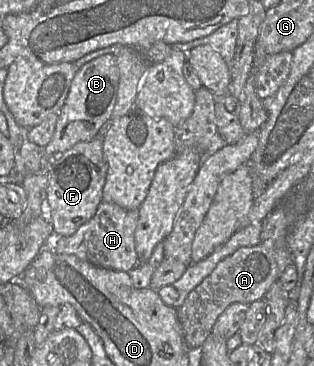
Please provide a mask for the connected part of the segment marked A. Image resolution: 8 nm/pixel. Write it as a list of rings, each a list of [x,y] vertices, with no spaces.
[[[259,243],[238,248],[232,255],[220,261],[215,269],[186,297],[177,308],[178,320],[188,348],[202,347],[218,317],[233,303],[250,304],[264,298],[271,285],[293,262],[288,245],[273,247]]]

